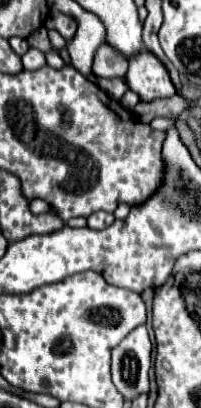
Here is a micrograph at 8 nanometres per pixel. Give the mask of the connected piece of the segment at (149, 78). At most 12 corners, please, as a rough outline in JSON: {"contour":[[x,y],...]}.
{"contour":[[149,52],[129,60],[125,82],[141,102],[175,94],[165,66]]}

